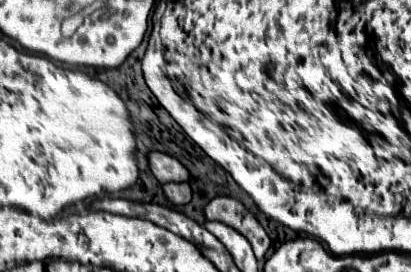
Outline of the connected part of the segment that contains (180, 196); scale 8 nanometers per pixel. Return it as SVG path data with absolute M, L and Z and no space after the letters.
M166 183L164 193L174 205L188 205L192 201L192 189L188 183Z

